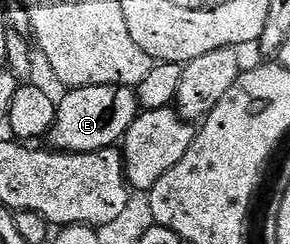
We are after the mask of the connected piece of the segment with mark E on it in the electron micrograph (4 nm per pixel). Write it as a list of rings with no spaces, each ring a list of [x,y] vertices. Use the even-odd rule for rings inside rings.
[[[84,86],[72,88],[58,104],[58,117],[52,126],[48,140],[59,152],[105,152],[115,147],[125,137],[132,122],[139,116],[138,93],[133,88],[124,86]]]

